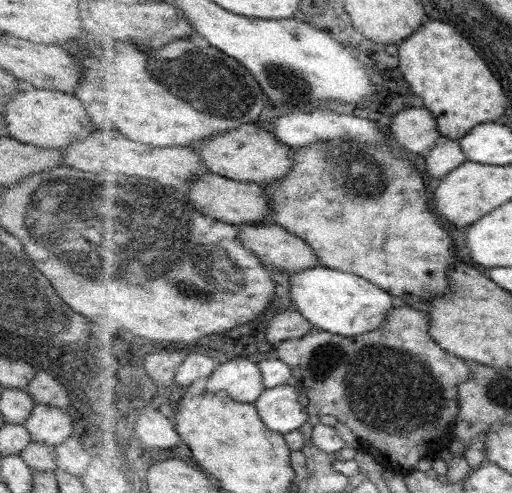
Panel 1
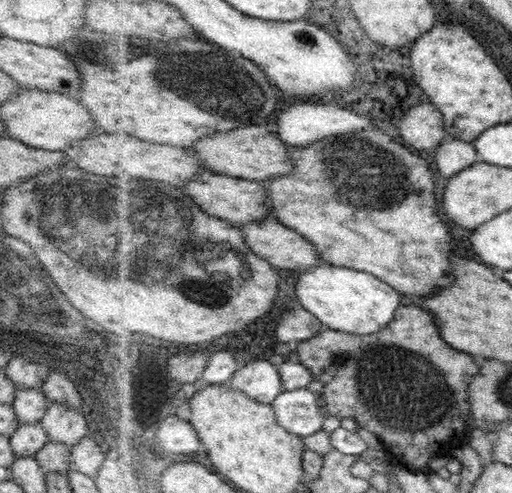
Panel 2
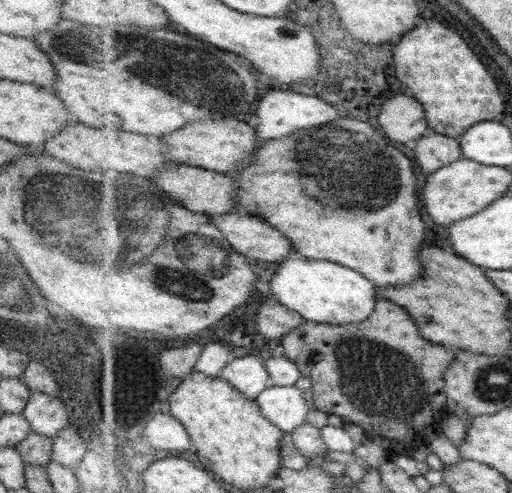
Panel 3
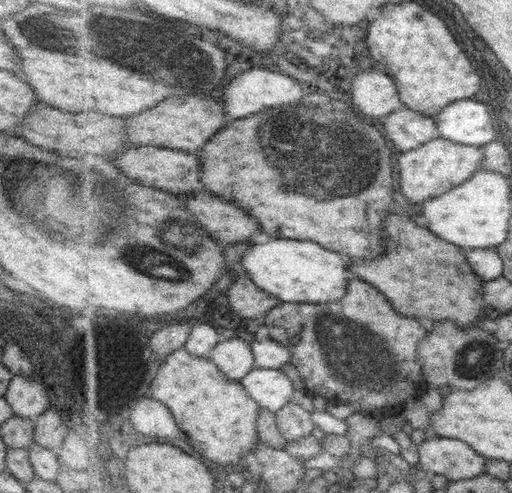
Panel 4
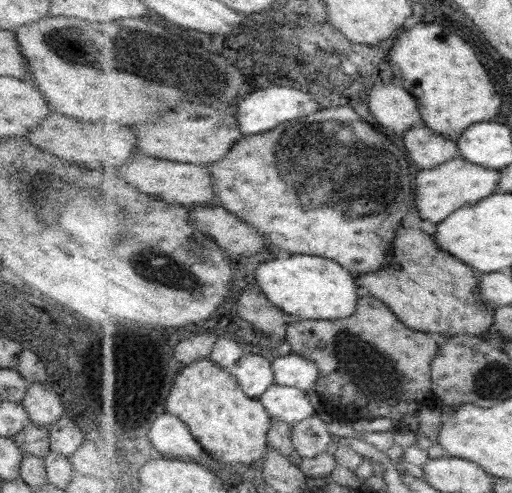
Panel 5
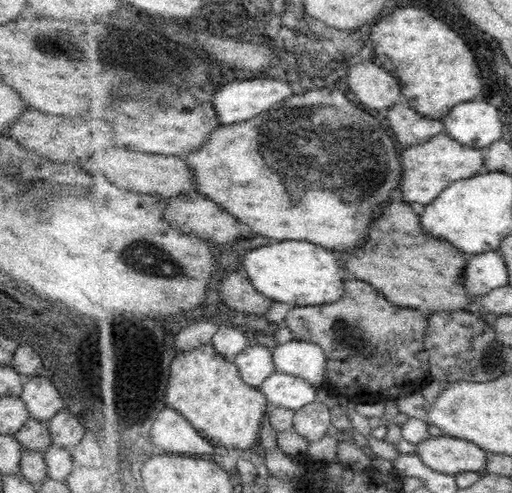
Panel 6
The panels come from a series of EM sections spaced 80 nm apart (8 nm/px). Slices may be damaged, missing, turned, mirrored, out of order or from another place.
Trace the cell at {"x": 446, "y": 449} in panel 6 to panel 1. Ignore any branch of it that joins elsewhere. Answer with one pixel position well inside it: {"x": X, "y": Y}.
{"x": 490, "y": 488}

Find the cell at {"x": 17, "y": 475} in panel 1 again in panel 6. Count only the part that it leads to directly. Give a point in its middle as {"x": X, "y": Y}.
{"x": 5, "y": 453}

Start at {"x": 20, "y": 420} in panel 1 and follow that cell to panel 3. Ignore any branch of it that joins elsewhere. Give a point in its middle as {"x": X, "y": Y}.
{"x": 12, "y": 394}

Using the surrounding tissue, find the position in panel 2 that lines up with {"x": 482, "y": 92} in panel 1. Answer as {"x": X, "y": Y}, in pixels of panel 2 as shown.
{"x": 496, "y": 94}

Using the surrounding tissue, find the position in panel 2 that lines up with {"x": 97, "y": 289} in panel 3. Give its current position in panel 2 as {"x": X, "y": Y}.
{"x": 112, "y": 294}

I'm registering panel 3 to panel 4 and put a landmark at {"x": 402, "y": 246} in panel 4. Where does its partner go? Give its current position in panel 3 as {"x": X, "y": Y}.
{"x": 422, "y": 266}

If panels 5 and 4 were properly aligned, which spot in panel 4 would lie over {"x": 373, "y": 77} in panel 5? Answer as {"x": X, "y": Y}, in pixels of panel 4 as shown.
{"x": 349, "y": 58}

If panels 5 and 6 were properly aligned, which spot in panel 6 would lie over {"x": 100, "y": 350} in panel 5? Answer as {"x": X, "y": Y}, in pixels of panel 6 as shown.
{"x": 98, "y": 348}

